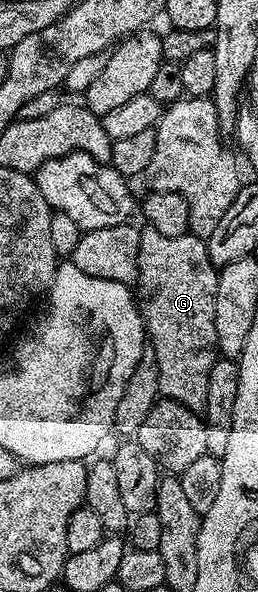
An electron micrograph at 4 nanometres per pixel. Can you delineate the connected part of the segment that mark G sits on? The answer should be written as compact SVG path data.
M145 226L140 232L136 283L144 330L158 365L161 396L191 411L203 412L210 369L218 358L214 329L218 268L210 261L207 242L191 233L164 237L155 228Z

